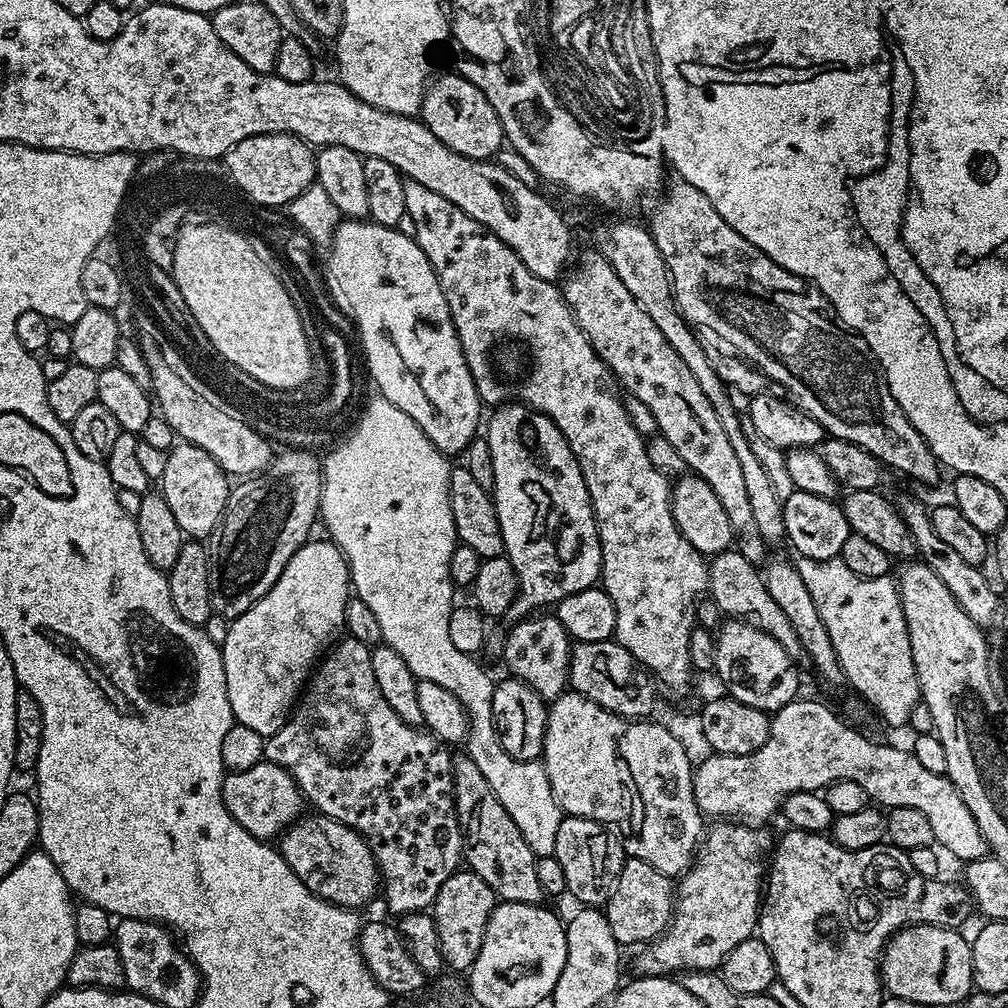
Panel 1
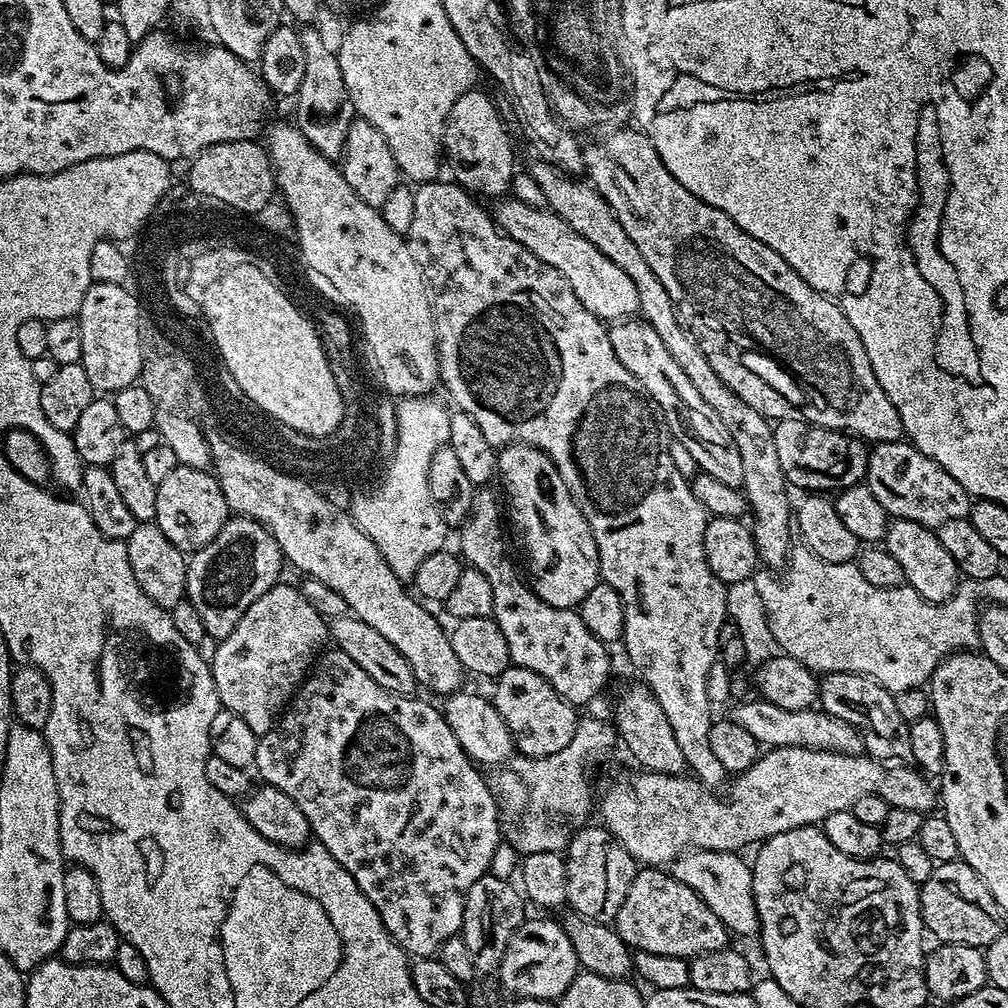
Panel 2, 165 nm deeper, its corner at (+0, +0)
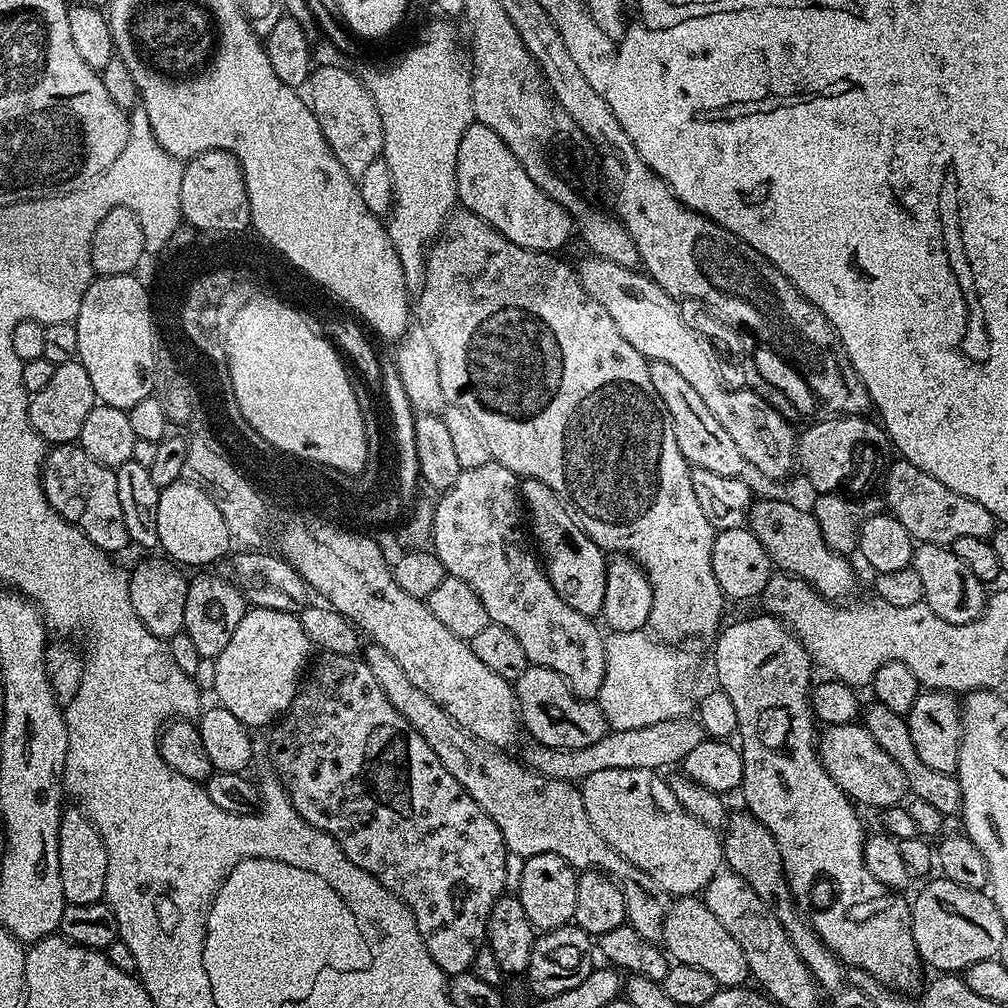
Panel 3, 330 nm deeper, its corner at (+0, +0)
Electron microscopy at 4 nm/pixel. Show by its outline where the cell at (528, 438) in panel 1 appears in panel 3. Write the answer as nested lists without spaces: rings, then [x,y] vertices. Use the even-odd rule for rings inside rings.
[[[524,478],[521,479],[519,490],[527,523],[528,520],[532,523],[531,539],[534,544],[536,539],[535,547],[542,557],[542,567],[558,598],[562,598],[566,606],[574,606],[578,614],[595,617],[602,606],[602,598],[606,598],[608,570],[605,553],[587,536],[577,517],[556,492],[550,490],[550,486]]]

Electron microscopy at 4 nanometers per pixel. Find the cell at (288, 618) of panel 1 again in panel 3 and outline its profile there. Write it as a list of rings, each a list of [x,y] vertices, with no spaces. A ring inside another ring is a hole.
[[[249,607],[242,622],[238,622],[238,630],[234,630],[230,642],[226,642],[226,650],[215,657],[212,688],[220,699],[217,700],[219,707],[230,710],[238,722],[247,724],[252,730],[279,721],[296,696],[309,667],[311,652],[314,646],[306,630],[302,630],[299,615]]]

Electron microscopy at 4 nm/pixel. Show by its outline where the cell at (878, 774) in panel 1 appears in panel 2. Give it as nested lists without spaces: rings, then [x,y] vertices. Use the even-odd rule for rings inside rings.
[[[786,746],[785,748],[768,748],[746,771],[739,773],[731,781],[732,793],[728,800],[708,788],[700,780],[688,774],[663,776],[657,772],[635,770],[616,776],[608,784],[604,797],[599,797],[598,812],[603,827],[612,833],[627,852],[644,866],[668,866],[685,850],[710,850],[711,852],[735,852],[747,844],[759,845],[769,840],[774,834],[786,830],[823,825],[830,814],[838,814],[852,809],[858,798],[866,794],[878,794],[886,798],[889,808],[918,810],[928,814],[937,807],[938,792],[933,781],[925,773],[912,766],[889,766],[883,760],[874,760],[867,754],[851,756],[841,752],[831,752],[821,748],[803,748]]]

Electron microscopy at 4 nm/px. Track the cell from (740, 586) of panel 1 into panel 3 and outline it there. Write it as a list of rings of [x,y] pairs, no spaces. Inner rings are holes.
[[[875,702],[869,704],[869,708],[867,705],[863,709],[862,723],[874,738],[874,742],[878,742],[878,746],[882,746],[882,750],[886,750],[890,758],[894,758],[894,762],[898,762],[908,783],[908,792],[917,800],[932,803],[935,808],[942,810],[946,818],[955,817],[960,811],[960,784],[956,781],[955,775],[934,770],[926,766],[922,758],[918,758],[918,750],[914,750],[914,742],[910,738],[910,726],[905,717],[899,716],[894,710],[881,704]]]

